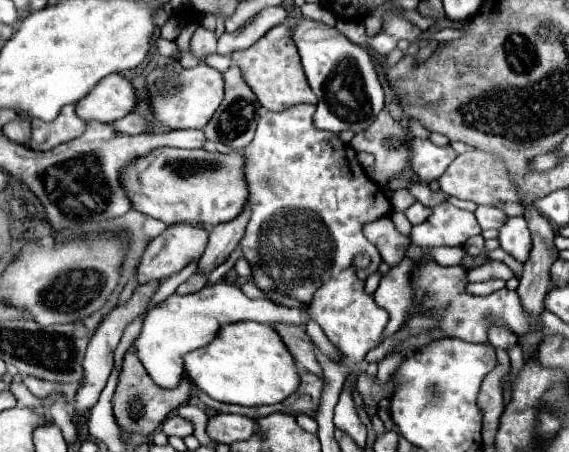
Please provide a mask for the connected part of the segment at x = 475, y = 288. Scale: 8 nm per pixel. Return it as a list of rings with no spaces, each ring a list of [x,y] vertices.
[[[492,279],[492,281],[482,281],[482,283],[468,283],[466,289],[470,295],[490,295],[498,289],[504,287],[504,281],[500,279]]]

